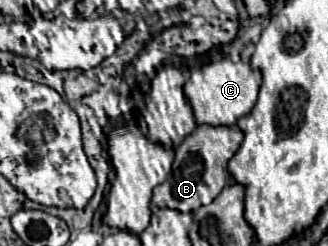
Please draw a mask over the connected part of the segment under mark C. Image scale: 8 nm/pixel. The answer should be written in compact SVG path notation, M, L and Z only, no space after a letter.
M222 58L218 62L194 70L190 80L184 84L184 94L194 110L194 118L198 124L232 126L236 124L238 118L250 114L258 98L258 88L260 88L260 72L252 70L244 62L234 64L228 58Z

